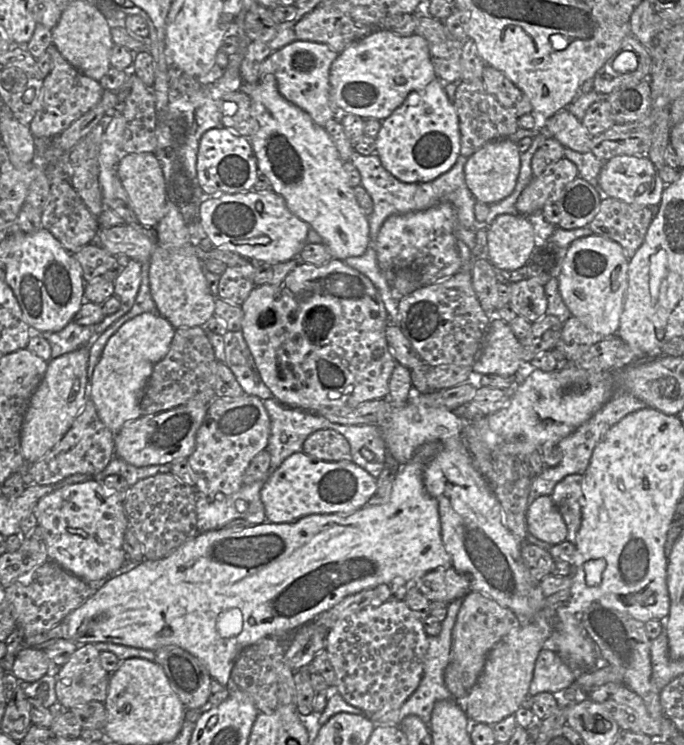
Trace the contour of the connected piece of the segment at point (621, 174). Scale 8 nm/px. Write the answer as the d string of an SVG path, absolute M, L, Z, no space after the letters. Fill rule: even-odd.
M617 155L603 164L598 177L598 188L602 196L610 196L629 204L660 204L666 184L658 175L658 170L651 160L645 156Z

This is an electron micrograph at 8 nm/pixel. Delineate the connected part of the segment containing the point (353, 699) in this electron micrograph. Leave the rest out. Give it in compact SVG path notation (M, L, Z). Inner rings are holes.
M391 598L380 606L365 608L351 616L337 621L326 635L325 650L329 655L329 659L336 675L336 691L342 698L350 705L363 710L365 713L387 713L400 708L417 689L424 671L425 656L427 652L427 634L424 630L422 620L409 609L405 601Z

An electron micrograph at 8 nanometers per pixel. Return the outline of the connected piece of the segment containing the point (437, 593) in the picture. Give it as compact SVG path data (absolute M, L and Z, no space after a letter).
M452 566L427 572L416 578L412 584L430 602L440 601L449 604L471 592L469 577Z

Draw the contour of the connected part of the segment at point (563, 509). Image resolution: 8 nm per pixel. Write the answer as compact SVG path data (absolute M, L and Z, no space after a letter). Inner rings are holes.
M581 474L567 475L555 485L551 493L552 500L567 525L566 540L574 544L582 519L582 482Z

